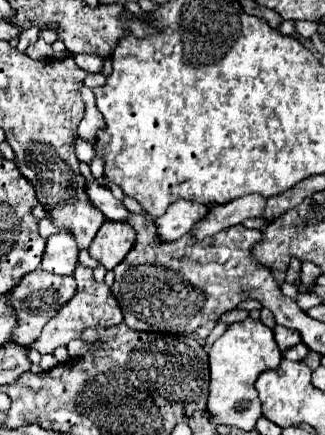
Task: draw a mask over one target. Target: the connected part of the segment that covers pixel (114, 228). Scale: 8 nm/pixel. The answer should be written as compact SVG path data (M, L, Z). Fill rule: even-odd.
M105 220L89 246L89 254L97 262L101 262L107 270L113 270L133 248L133 242L135 230L131 226L127 226L125 222Z

